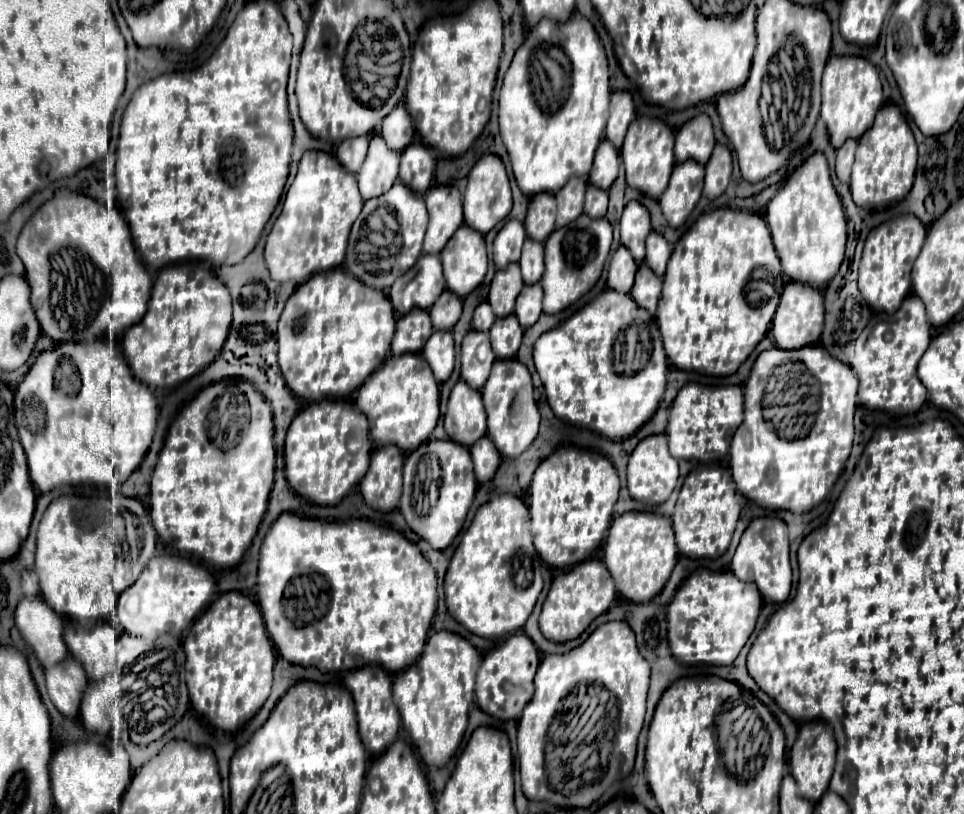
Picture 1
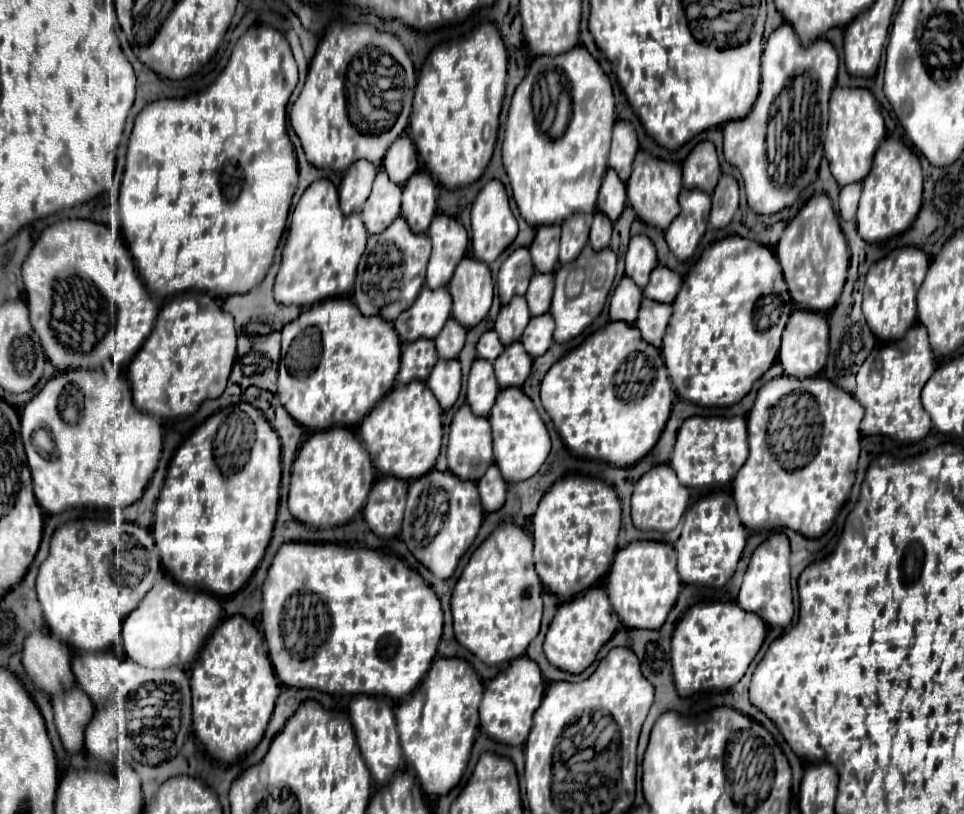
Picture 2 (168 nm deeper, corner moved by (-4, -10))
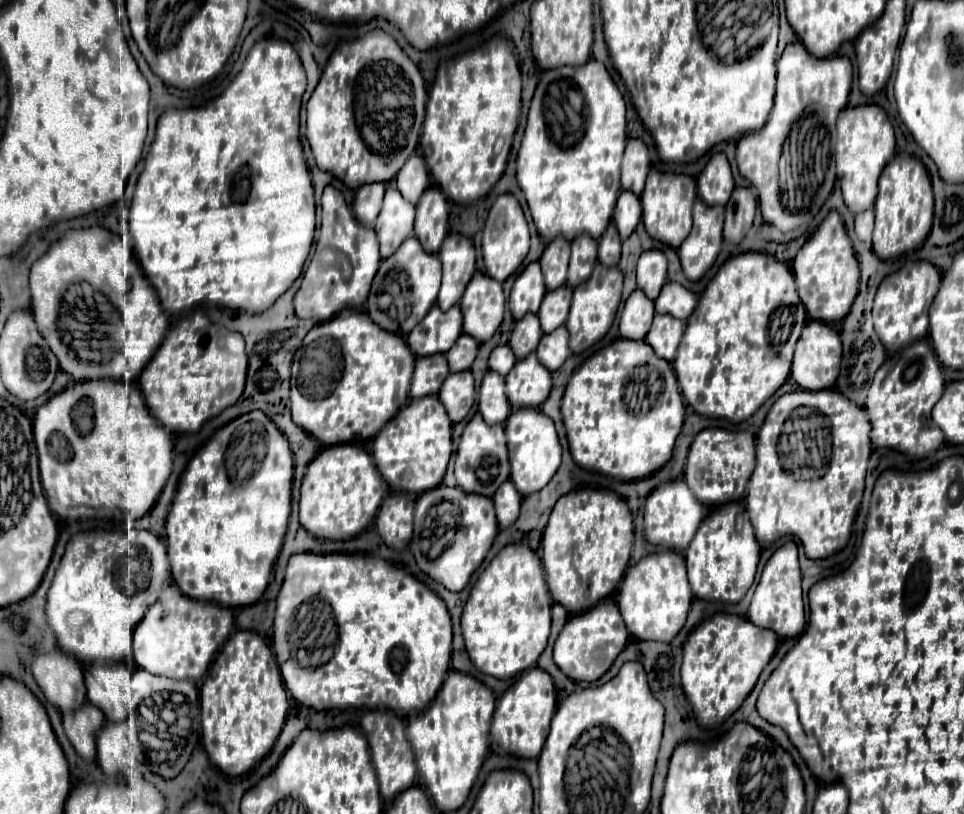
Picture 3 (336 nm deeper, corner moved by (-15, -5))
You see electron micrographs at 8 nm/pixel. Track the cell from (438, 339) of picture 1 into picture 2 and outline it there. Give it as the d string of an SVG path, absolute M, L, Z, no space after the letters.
M438 360L426 384L438 398L440 406L448 410L460 394L460 362L458 360Z

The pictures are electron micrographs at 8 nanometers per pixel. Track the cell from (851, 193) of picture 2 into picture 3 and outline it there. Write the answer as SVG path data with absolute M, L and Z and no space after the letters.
M873 209L865 211L865 213L859 213L855 217L855 233L859 237L859 241L863 243L869 243L871 241L871 233L873 233Z

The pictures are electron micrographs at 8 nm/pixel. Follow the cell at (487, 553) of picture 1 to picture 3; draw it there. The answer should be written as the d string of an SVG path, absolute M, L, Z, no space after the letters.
M507 545L501 553L487 565L483 575L471 589L469 601L463 609L461 631L465 639L465 649L473 665L495 679L511 679L521 671L535 667L535 661L547 647L551 627L551 597L543 579L543 567L539 557L527 545Z

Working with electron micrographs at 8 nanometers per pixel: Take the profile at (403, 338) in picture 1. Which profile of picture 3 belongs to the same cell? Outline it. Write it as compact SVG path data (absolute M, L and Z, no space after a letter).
M431 355L431 357L419 357L415 363L415 375L411 383L411 397L427 397L437 395L443 381L447 379L449 367L445 355Z

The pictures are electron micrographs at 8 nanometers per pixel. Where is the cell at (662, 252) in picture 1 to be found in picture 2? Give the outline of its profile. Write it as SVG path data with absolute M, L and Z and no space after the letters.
M658 264L656 270L652 270L652 278L648 286L644 288L644 296L658 302L672 302L678 294L680 284L682 284L682 276L678 272Z

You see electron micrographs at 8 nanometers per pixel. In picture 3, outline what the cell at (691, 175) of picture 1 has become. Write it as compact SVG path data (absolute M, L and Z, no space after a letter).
M699 199L695 201L693 231L677 251L689 281L699 281L715 263L723 241L723 213L721 205L709 207Z

